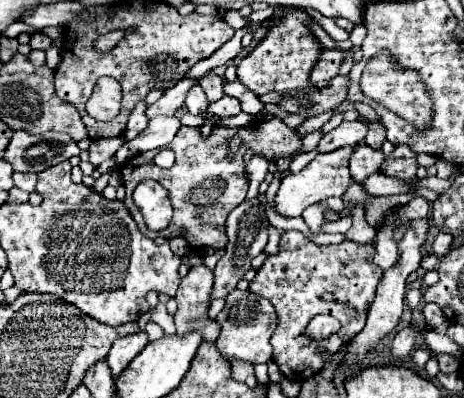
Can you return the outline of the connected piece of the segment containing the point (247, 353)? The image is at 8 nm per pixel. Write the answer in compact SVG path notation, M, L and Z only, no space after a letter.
M235 289L227 299L225 307L217 315L217 323L221 325L221 335L217 339L217 351L227 359L243 359L249 363L267 363L271 359L271 335L277 327L277 315L273 305L267 299L253 295L251 291Z

